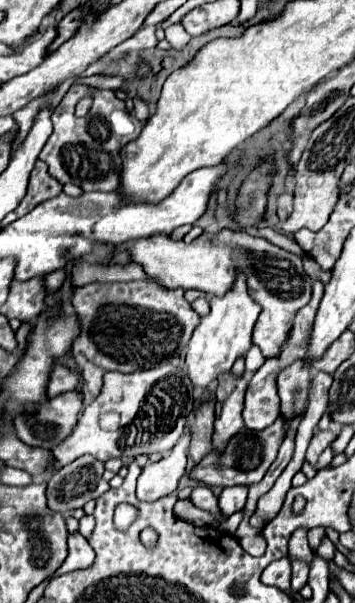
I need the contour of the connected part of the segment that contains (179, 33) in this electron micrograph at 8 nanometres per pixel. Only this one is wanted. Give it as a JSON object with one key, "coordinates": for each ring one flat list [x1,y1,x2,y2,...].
{"coordinates":[[175,23,164,30,165,39,171,43,173,49,181,51,183,47,187,47,187,43,191,41,191,37,185,33,185,29,181,27,181,23]]}

